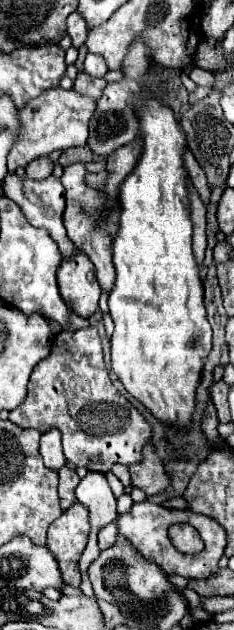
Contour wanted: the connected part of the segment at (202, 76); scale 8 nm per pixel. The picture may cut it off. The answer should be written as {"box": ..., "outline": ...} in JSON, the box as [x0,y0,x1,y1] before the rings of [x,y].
{"box":[190,68,216,88],"outline":[[[192,68],[190,78],[192,78],[198,86],[208,86],[208,88],[212,88],[214,82],[216,82],[216,80],[214,80],[214,74],[208,72],[208,70],[202,70],[202,68]]]}

